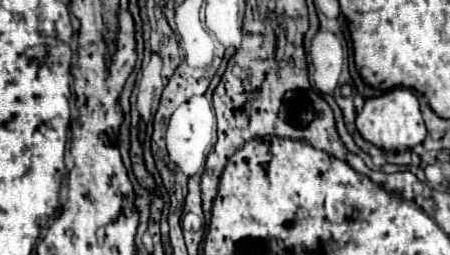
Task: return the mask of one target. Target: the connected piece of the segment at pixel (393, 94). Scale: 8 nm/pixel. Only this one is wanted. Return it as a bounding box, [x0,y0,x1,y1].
[356,87,426,151]

